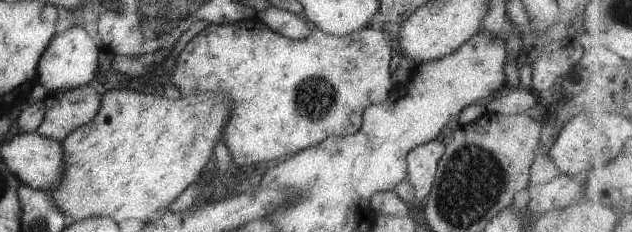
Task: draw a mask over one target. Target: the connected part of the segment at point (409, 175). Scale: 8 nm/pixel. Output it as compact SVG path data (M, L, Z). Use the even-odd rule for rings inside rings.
M435 139L411 148L406 155L406 178L414 189L414 201L429 193L437 162L444 152L442 142Z

